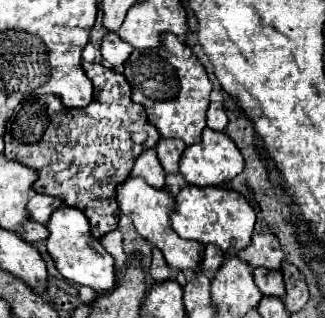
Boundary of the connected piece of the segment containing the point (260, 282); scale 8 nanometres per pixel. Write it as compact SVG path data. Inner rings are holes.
M251 268L255 284L259 286L259 290L263 292L263 296L277 296L283 298L285 296L285 286L283 286L283 274L271 272L267 268Z

